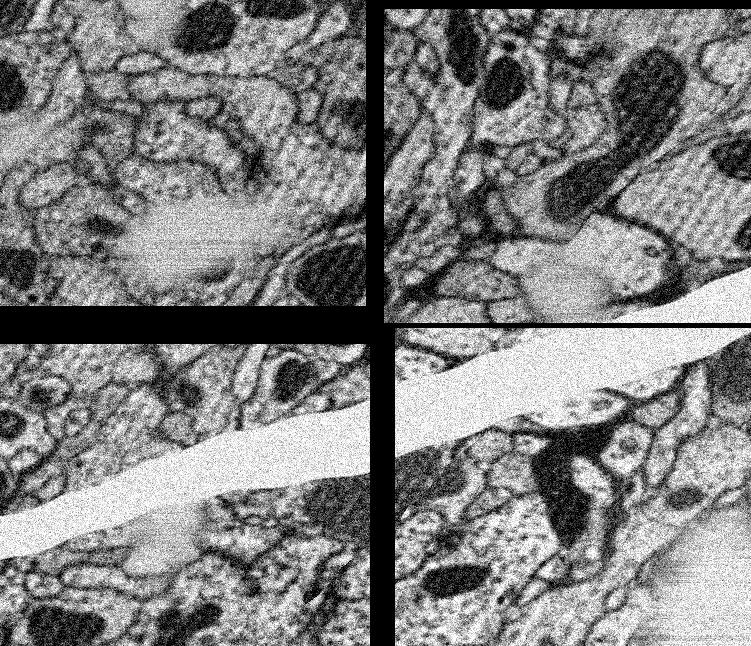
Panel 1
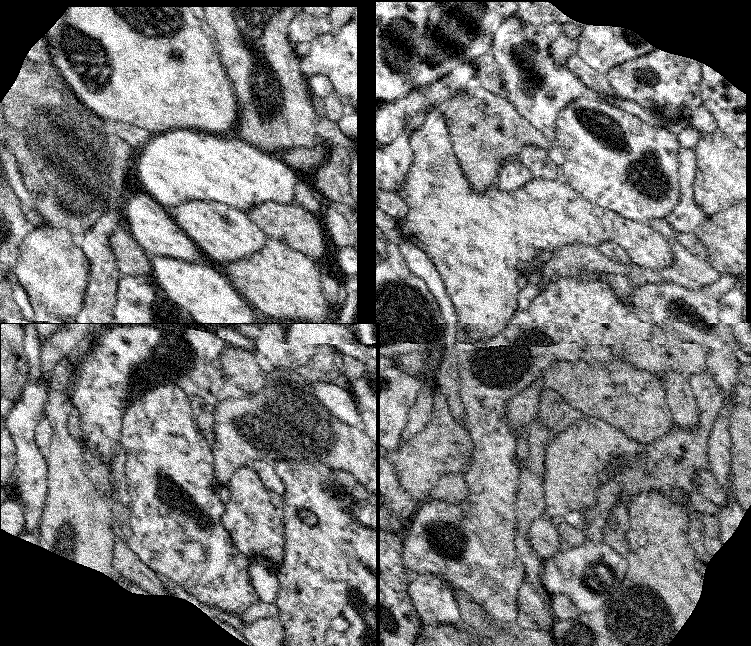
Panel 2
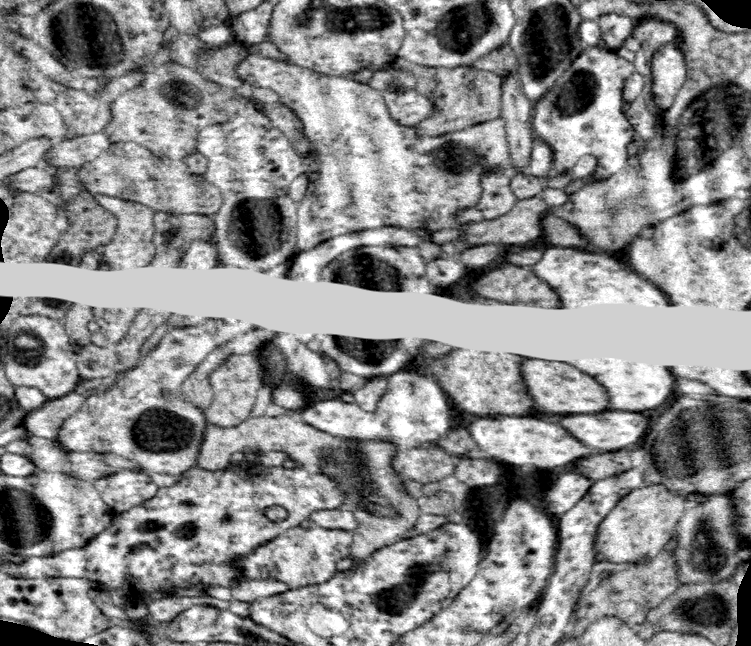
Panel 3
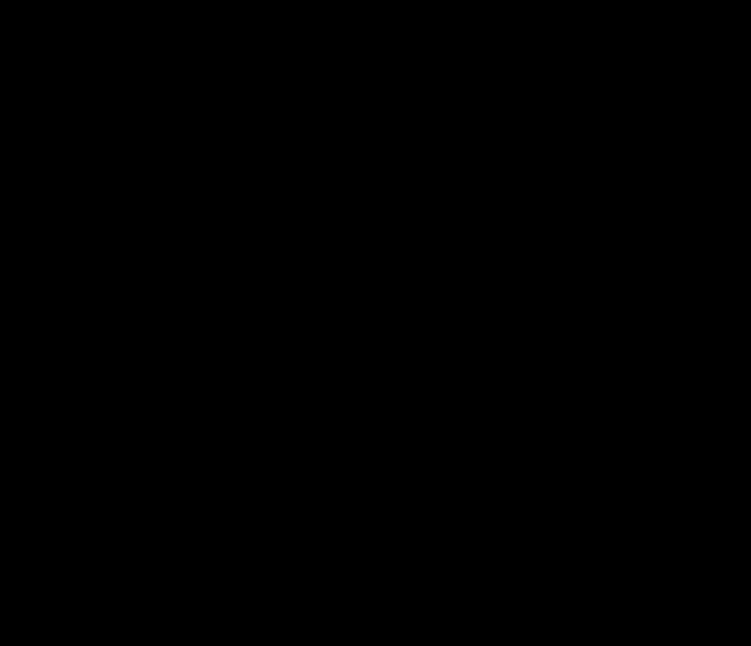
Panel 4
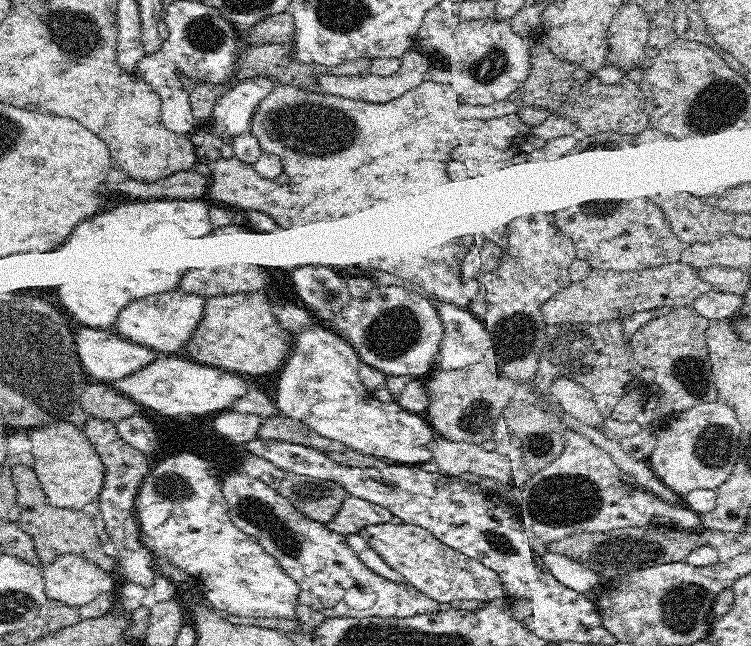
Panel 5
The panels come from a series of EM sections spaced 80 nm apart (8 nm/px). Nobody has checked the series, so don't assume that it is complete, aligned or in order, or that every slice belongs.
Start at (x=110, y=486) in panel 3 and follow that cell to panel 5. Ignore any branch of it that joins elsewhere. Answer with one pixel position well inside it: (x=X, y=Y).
(x=577, y=577)

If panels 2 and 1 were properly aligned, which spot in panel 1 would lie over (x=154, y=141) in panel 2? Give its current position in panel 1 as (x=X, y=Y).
(x=676, y=253)

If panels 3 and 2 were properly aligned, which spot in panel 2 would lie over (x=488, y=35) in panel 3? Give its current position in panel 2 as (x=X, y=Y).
(x=501, y=59)

